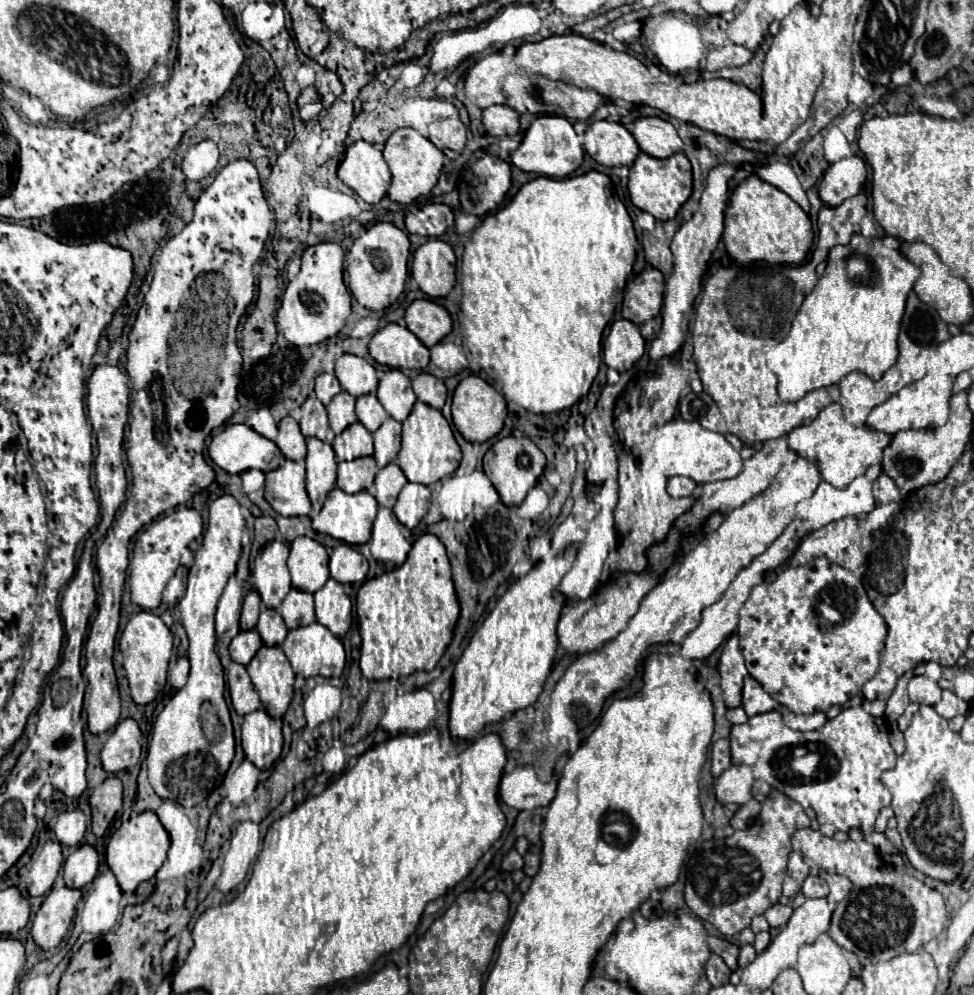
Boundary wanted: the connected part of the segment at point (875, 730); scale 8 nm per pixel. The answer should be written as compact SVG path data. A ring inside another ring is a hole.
M863 706L845 708L837 718L827 720L827 724L815 732L795 732L787 728L781 722L779 710L751 716L749 722L733 726L731 752L733 764L751 766L759 780L765 780L803 808L811 806L821 824L819 832L825 836L833 836L837 830L849 832L851 828L871 834L879 810L891 802L891 794L881 782L881 772L897 764L897 754L889 744L889 726L873 718ZM819 746L821 762L811 778L803 778L791 768L791 762L811 750L819 750Z

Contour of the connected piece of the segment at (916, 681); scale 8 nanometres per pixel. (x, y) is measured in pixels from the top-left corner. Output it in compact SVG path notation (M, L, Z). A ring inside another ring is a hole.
M915 676L909 682L909 700L915 704L925 704L925 706L935 706L941 700L941 688L937 682L925 678L925 676Z

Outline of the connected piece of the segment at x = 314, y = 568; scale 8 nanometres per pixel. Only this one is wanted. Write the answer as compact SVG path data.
M305 536L291 542L287 568L291 586L307 594L317 592L329 580L325 550L315 540Z

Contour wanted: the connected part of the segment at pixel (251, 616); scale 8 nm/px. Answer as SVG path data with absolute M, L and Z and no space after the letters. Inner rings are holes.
M249 592L243 600L243 610L241 610L241 630L253 630L261 612L261 600L257 592Z

